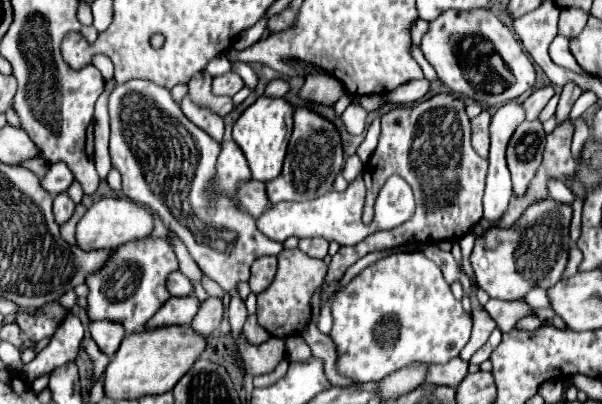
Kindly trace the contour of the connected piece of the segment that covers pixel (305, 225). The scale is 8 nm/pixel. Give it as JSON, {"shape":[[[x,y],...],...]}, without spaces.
{"shape":[[[358,176],[348,186],[346,192],[326,192],[324,196],[320,196],[316,200],[308,200],[308,202],[274,204],[256,220],[256,226],[264,236],[268,236],[276,242],[284,242],[290,236],[298,236],[298,238],[322,236],[326,240],[336,240],[342,246],[352,246],[370,234],[368,226],[362,224],[364,194],[366,194],[364,182],[362,182],[362,176]]]}

